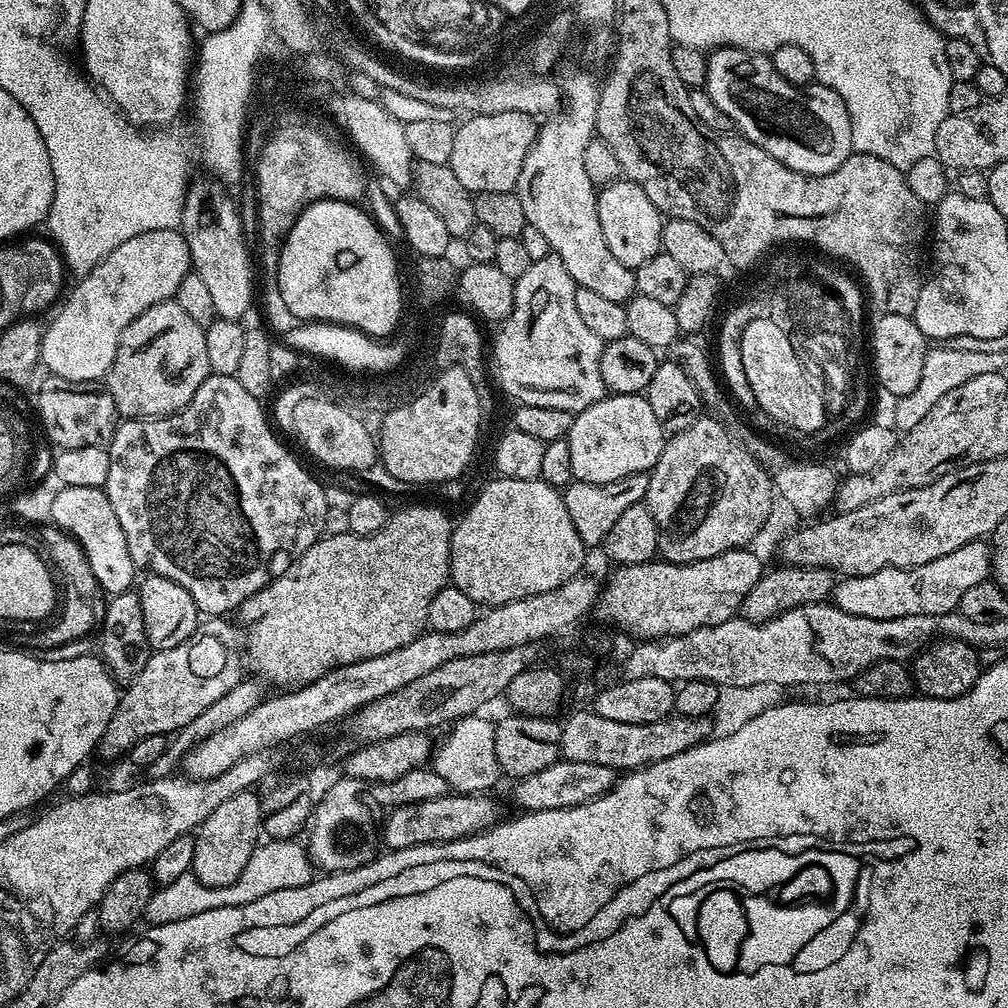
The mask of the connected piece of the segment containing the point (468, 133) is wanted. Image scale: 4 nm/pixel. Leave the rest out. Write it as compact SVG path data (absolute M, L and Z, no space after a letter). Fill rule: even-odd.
M526 113L469 115L464 125L454 134L454 150L448 164L454 170L454 178L473 194L478 192L511 192L522 174L522 162L532 149L538 131L537 117Z

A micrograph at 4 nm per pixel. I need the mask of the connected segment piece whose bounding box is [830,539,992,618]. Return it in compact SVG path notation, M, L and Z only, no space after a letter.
M975 540L966 542L966 546L958 546L954 554L946 554L942 558L934 558L934 562L926 562L926 566L883 568L874 574L843 577L833 587L830 600L838 610L846 610L846 614L858 614L858 618L906 618L910 614L946 614L959 609L962 594L966 594L970 586L978 586L978 582L989 579L991 576L992 549L989 541Z

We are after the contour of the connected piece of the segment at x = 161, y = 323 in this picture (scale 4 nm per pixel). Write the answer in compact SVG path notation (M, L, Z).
M175 299L150 306L130 326L120 331L114 362L106 387L114 398L117 413L124 418L159 418L181 412L194 398L194 390L210 374L206 362L204 329L189 318Z

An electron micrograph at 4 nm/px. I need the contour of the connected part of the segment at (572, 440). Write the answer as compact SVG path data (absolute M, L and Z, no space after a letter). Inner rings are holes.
M605 395L586 410L575 413L568 431L574 477L582 482L618 482L630 474L651 472L664 449L666 433L654 415L647 395Z

